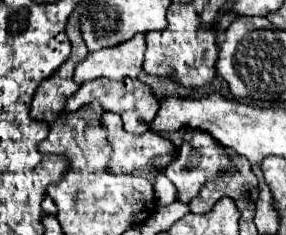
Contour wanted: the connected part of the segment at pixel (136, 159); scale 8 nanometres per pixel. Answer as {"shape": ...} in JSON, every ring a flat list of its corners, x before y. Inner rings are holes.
{"shape":[[103,113,101,125,107,129,107,141,113,149,109,173,133,173,145,177,149,171,147,163,151,163,155,155,169,153,171,149,175,149,173,143,161,135,131,135,123,131,121,116,116,113]]}

